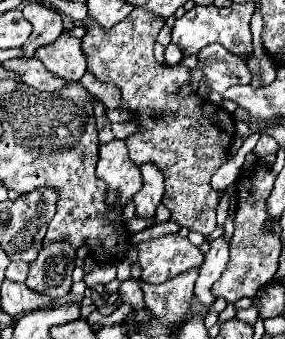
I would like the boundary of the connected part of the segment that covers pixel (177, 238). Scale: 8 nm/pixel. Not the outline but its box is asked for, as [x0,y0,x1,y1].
[138,233,204,283]

